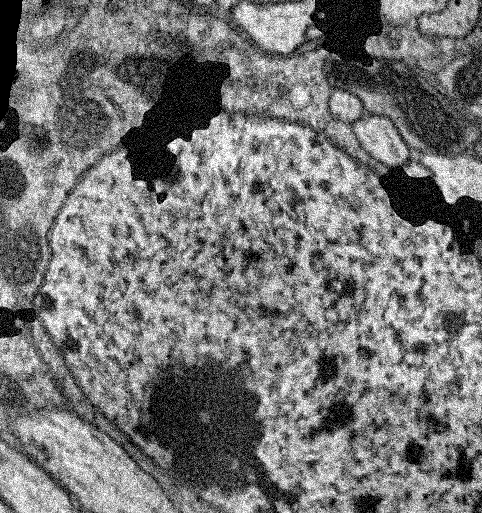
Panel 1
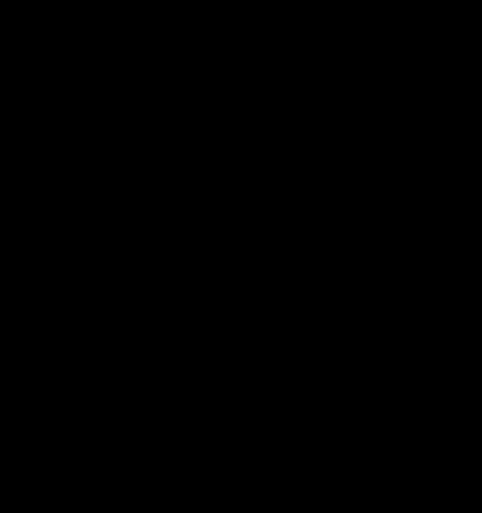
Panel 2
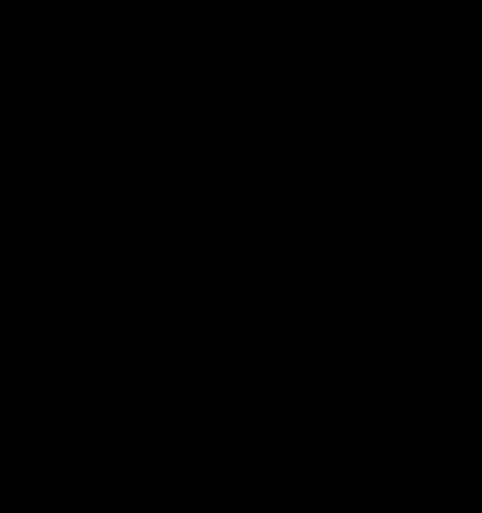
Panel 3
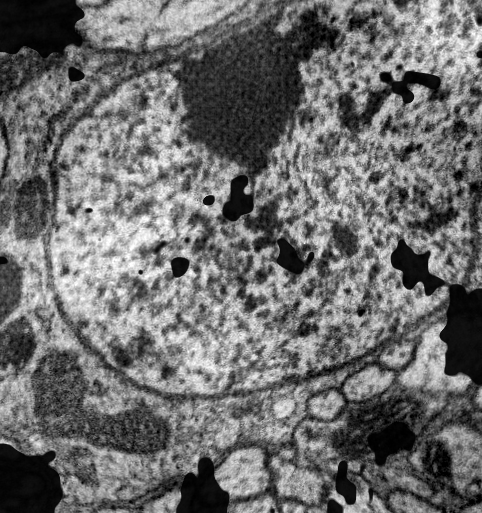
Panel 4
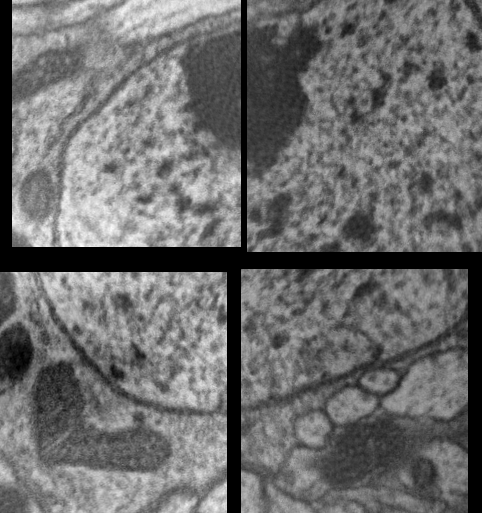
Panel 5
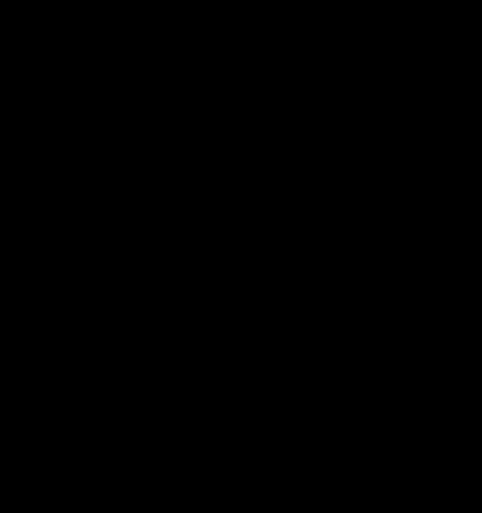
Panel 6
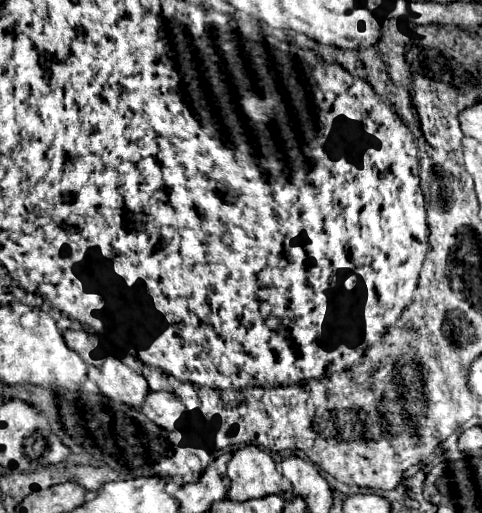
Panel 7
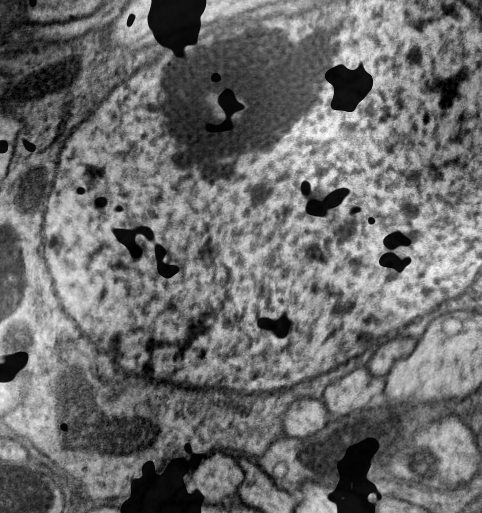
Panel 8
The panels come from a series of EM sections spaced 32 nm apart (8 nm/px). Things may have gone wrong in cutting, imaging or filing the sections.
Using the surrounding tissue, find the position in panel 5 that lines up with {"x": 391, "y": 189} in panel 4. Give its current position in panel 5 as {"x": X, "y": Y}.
{"x": 413, "y": 174}

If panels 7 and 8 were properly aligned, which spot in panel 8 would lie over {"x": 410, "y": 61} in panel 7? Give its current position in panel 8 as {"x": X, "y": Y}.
{"x": 71, "y": 76}

